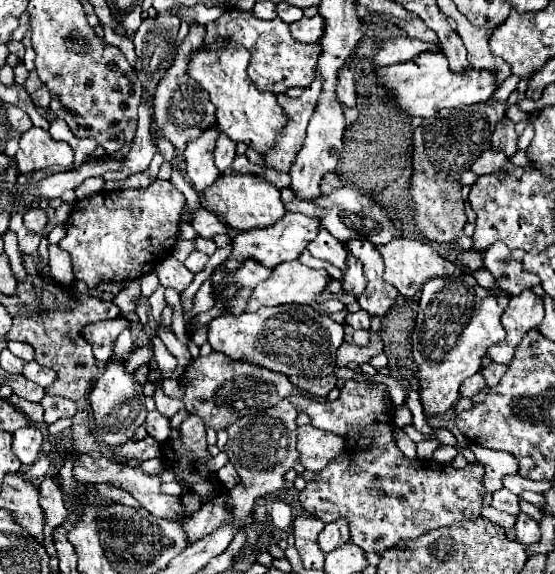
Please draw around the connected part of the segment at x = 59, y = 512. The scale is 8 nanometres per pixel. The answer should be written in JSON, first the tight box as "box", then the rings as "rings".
{"box":[39,477,67,557],"rings":[[[45,477],[39,485],[39,501],[45,513],[45,549],[51,557],[57,555],[53,545],[53,529],[67,519],[67,509],[63,505],[63,493],[51,477]]]}

